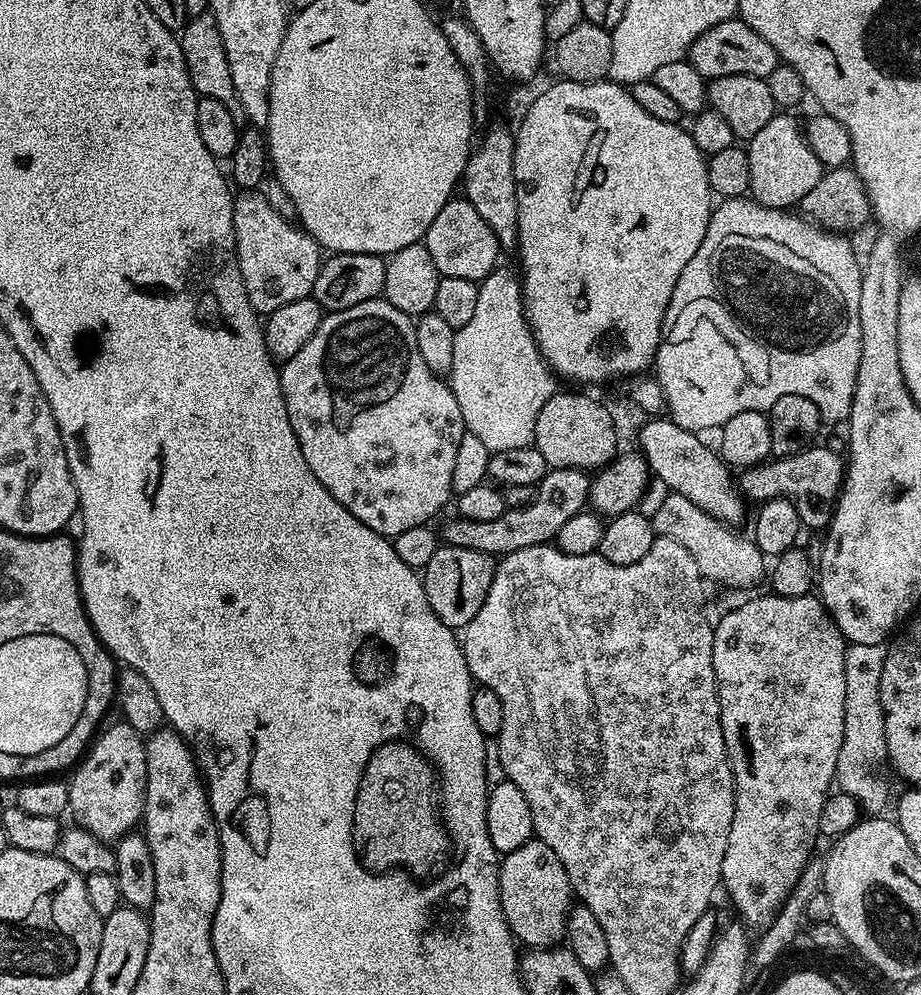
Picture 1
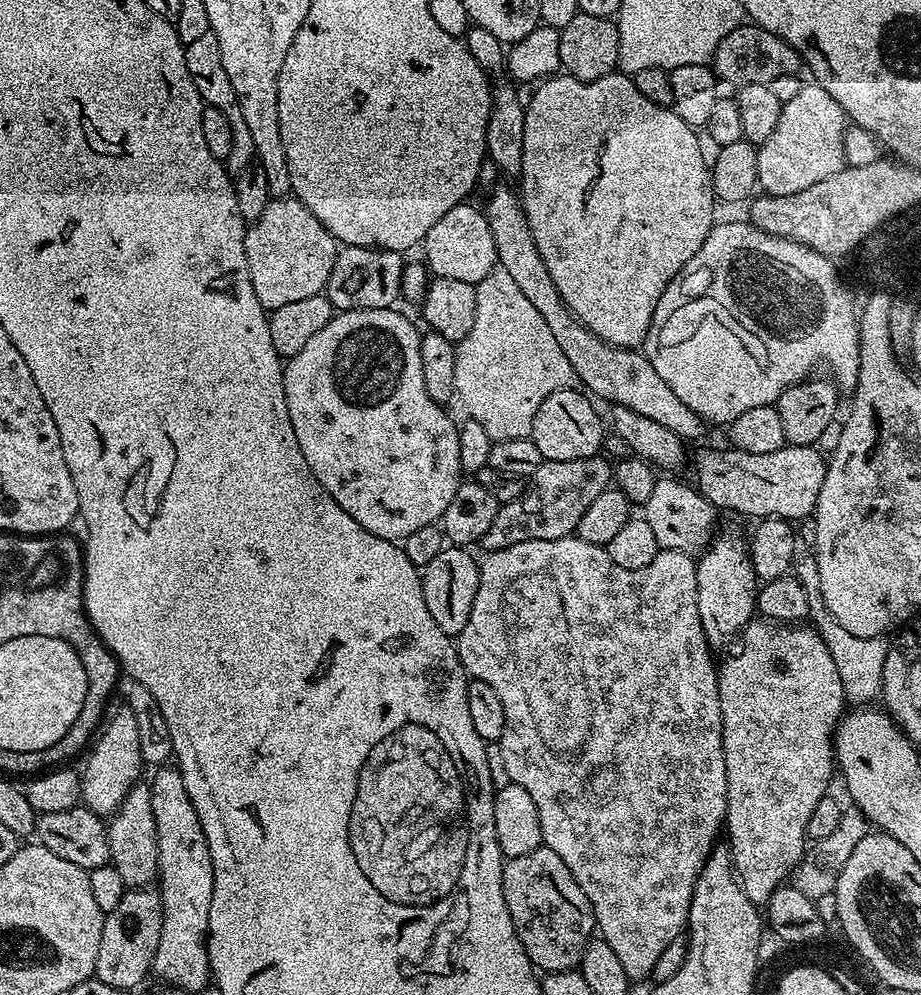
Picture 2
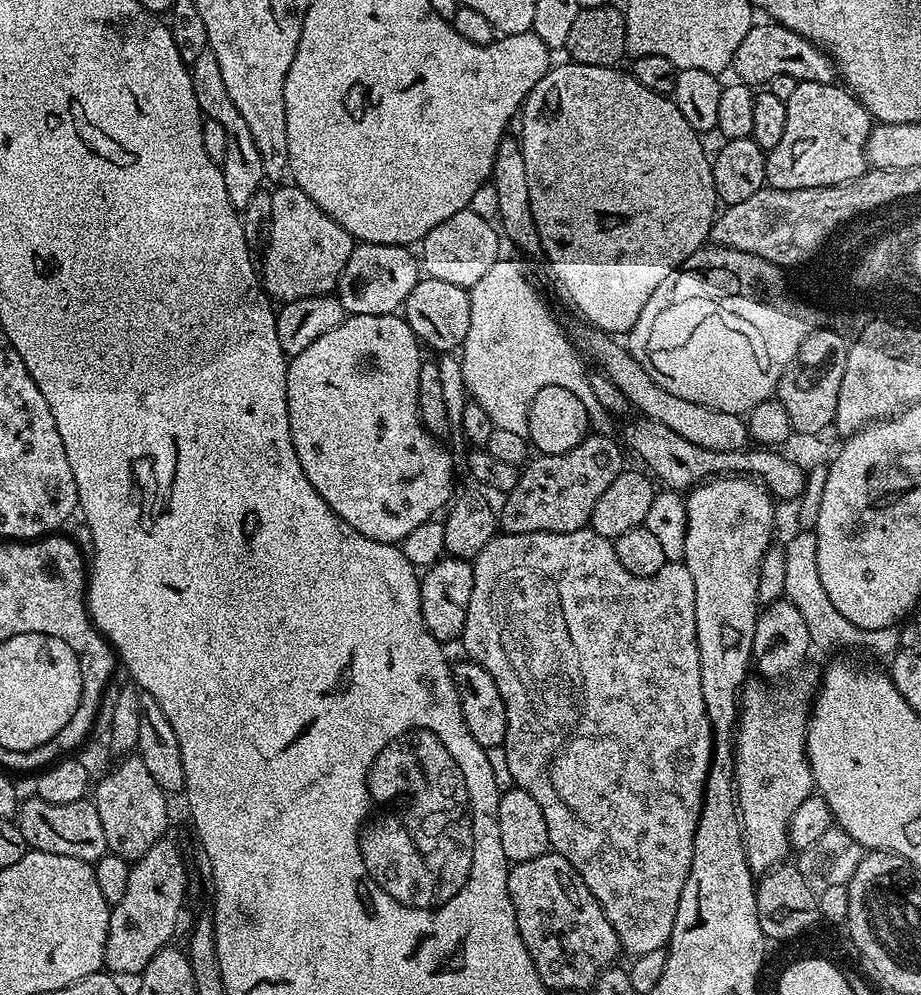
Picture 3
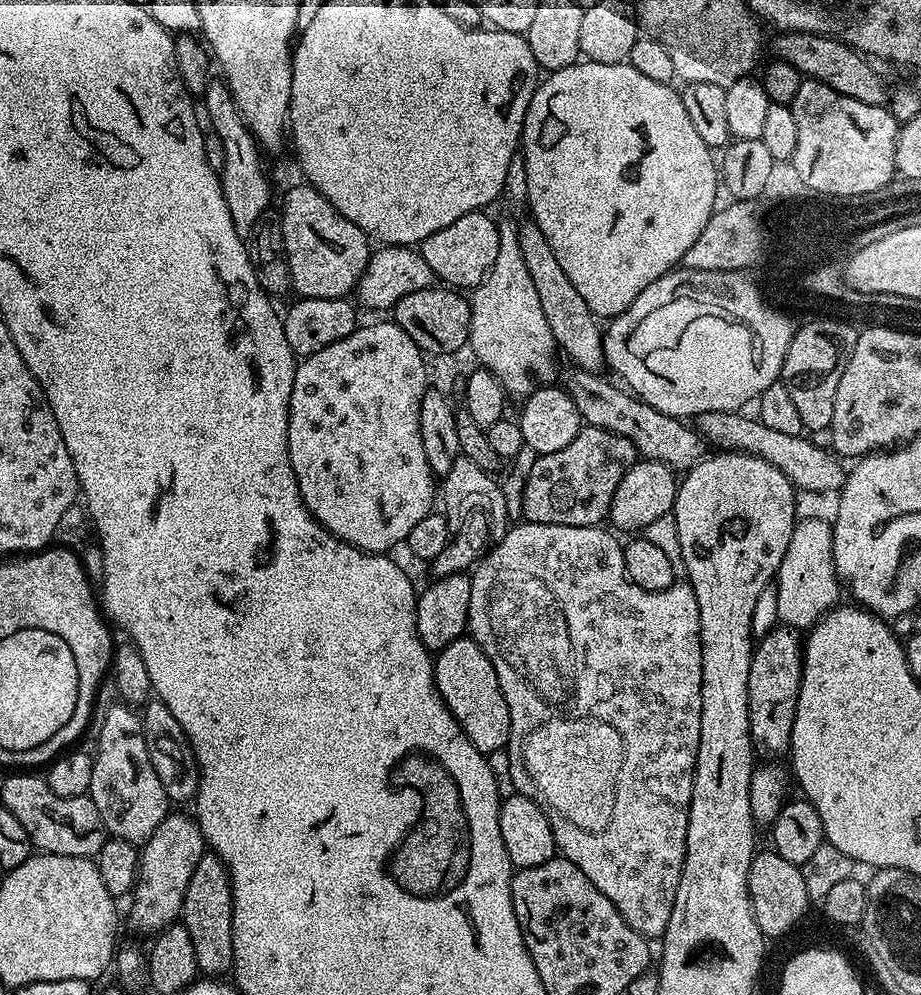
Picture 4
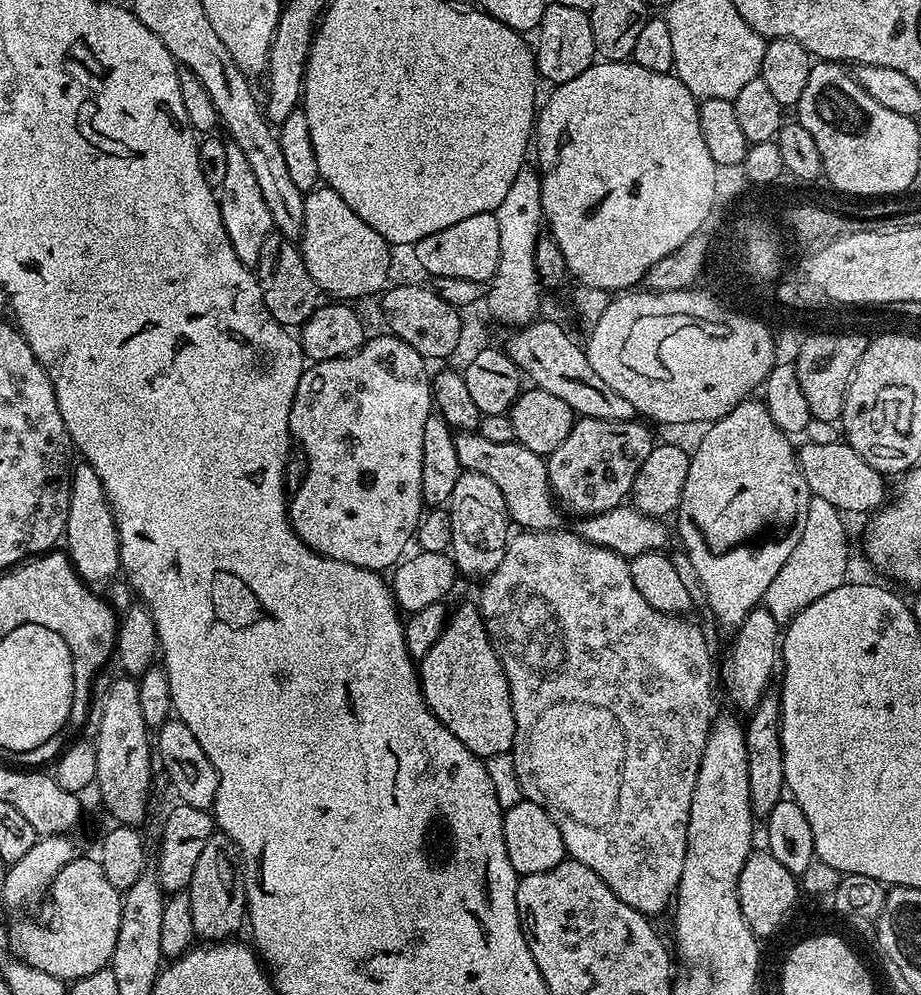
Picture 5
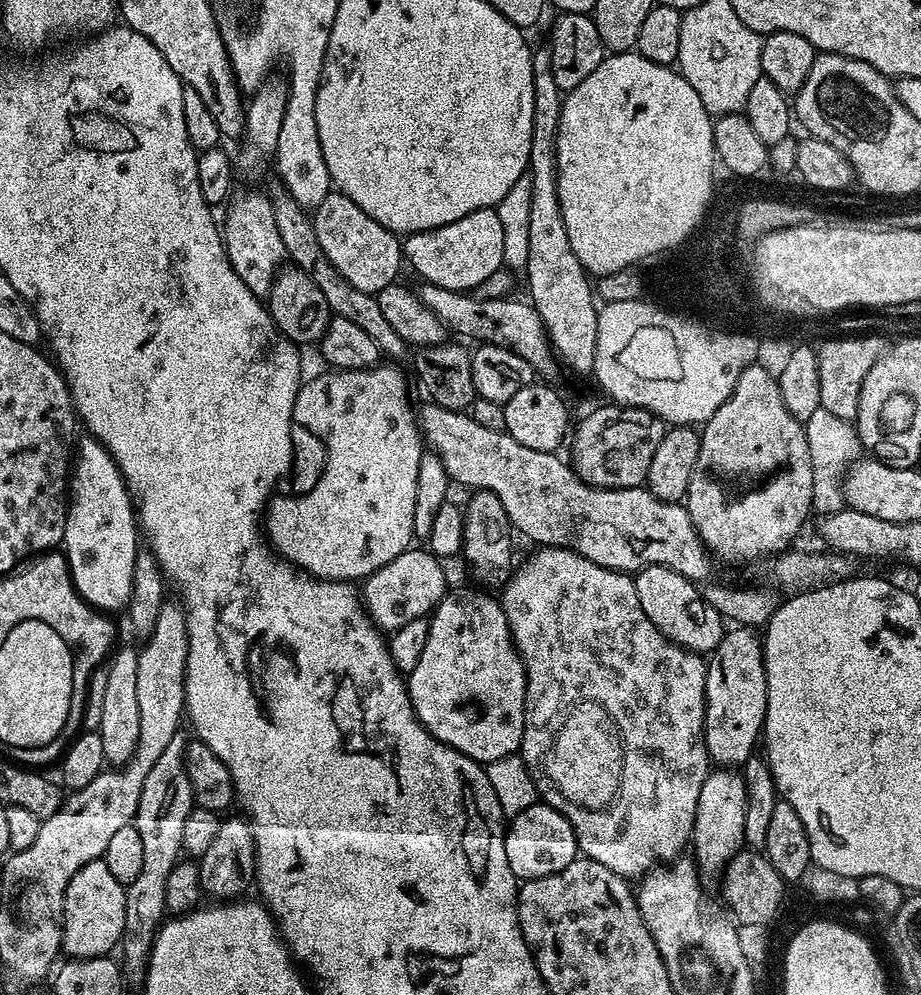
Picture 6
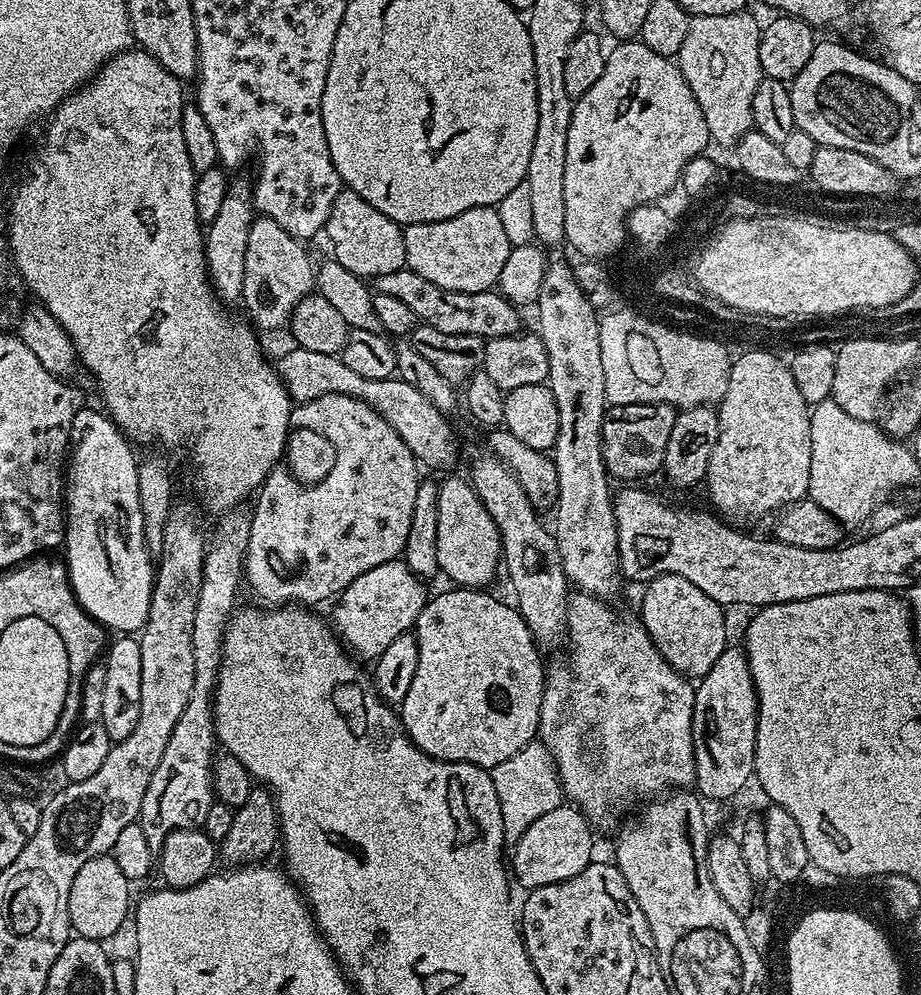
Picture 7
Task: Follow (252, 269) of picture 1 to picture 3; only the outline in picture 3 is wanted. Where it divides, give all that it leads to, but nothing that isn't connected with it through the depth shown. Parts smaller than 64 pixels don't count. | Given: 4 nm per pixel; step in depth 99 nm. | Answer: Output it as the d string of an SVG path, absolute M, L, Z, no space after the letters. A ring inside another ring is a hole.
M288 182L283 186L285 188L275 189L272 192L272 229L270 230L270 238L268 243L264 245L262 249L262 255L264 255L264 268L262 264L262 288L263 291L267 292L269 297L273 301L283 302L289 304L294 302L298 298L310 298L311 296L326 296L337 291L337 284L339 282L339 276L342 274L342 270L346 267L346 262L350 259L350 254L354 247L354 241L352 235L348 233L345 228L338 226L338 222L334 222L334 218L330 218L326 213L324 213L313 200L307 196L307 194L302 191L301 188L296 187L295 184Z

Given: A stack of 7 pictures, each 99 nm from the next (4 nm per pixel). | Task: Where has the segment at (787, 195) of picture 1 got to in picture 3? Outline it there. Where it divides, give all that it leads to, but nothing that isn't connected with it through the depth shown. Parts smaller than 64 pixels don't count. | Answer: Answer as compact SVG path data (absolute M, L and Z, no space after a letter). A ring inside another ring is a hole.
M799 81L786 101L786 130L778 146L766 152L766 184L778 190L802 190L814 186L834 186L845 184L858 178L866 171L864 147L872 133L874 121L872 116L859 100L839 83L823 84L822 82Z

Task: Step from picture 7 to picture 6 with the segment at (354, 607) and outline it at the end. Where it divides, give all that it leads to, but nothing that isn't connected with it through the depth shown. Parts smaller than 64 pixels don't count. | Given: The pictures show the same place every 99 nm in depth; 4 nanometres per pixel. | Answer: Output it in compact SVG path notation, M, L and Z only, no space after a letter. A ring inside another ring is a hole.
M409 546L394 562L382 566L374 575L365 579L362 599L376 627L391 634L396 629L414 622L414 618L425 618L437 602L449 591L450 584L444 577L444 568L439 559L427 547Z

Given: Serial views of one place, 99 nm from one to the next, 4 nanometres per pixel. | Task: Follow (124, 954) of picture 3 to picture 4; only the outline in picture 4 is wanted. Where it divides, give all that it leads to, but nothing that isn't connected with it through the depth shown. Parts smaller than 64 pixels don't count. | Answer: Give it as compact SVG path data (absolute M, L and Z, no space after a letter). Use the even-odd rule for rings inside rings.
M175 812L165 816L164 821L158 826L158 830L154 830L152 837L144 841L139 849L140 869L136 875L136 887L134 889L136 901L132 904L132 924L140 932L155 934L181 919L184 899L186 898L186 886L190 886L190 878L194 875L194 866L198 866L199 860L206 853L206 841L200 825L191 815L183 816L182 813Z

